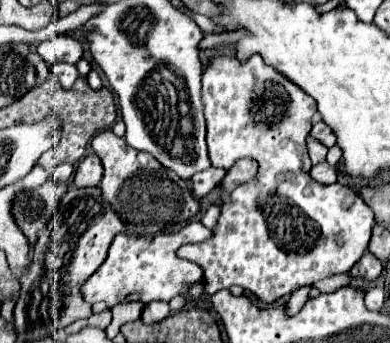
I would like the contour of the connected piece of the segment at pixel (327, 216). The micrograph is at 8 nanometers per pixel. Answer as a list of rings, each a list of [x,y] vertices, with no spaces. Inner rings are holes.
[[[216,53],[202,73],[202,103],[208,127],[208,155],[216,167],[232,167],[240,157],[252,157],[260,163],[258,180],[238,186],[222,203],[222,215],[212,239],[196,245],[184,245],[178,255],[198,263],[204,269],[204,287],[208,295],[220,289],[240,285],[254,293],[262,303],[282,299],[304,285],[320,279],[348,273],[366,253],[374,213],[364,199],[350,187],[334,183],[320,185],[310,177],[312,162],[306,151],[306,137],[312,129],[316,101],[264,63],[262,55],[240,61],[234,53]]]

